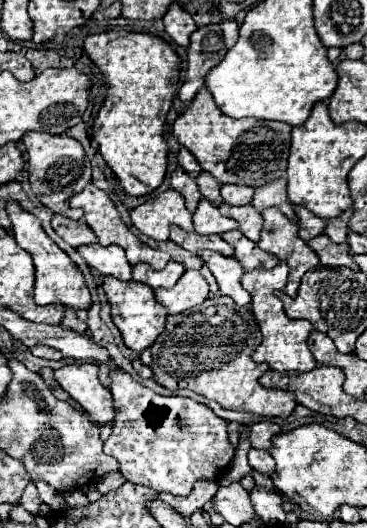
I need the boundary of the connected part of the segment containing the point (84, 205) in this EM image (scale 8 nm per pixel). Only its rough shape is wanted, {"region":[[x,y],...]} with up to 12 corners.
{"region":[[94,184],[70,200],[100,244],[126,250],[132,266],[154,270],[168,252],[154,250],[128,230],[114,202]]}

